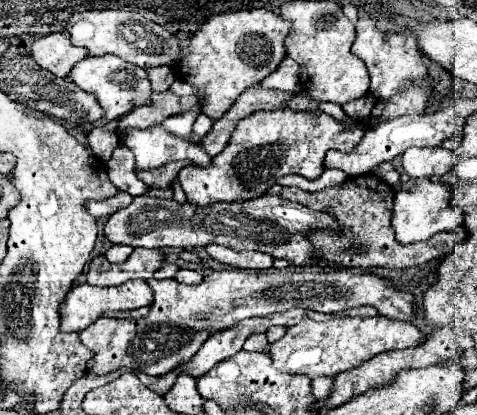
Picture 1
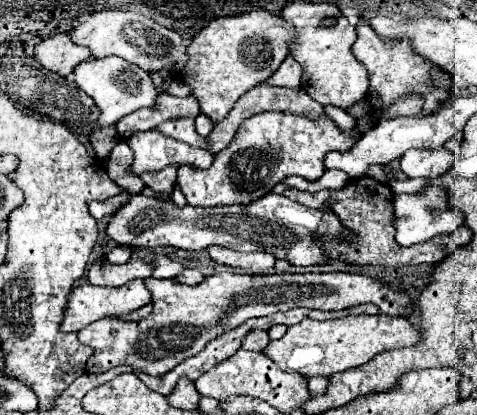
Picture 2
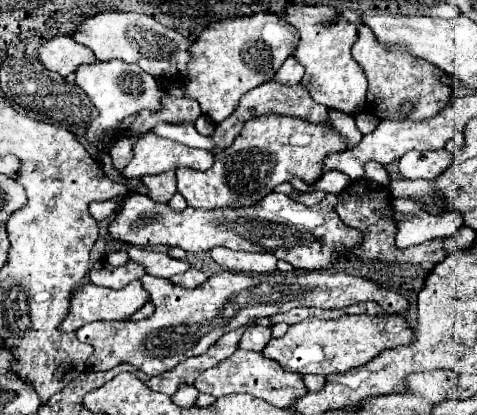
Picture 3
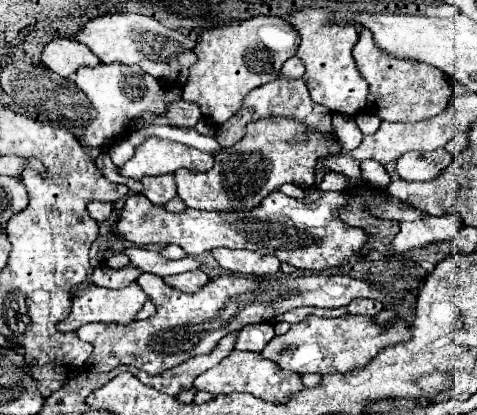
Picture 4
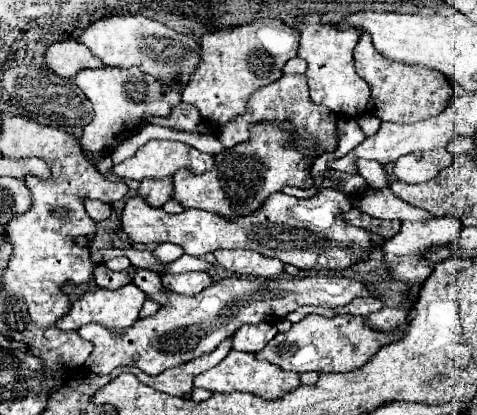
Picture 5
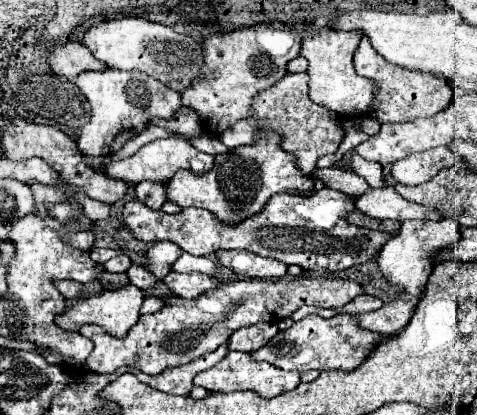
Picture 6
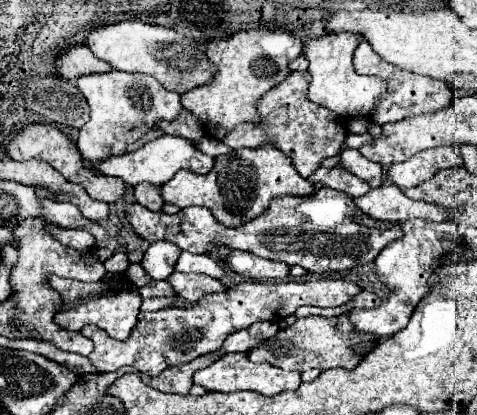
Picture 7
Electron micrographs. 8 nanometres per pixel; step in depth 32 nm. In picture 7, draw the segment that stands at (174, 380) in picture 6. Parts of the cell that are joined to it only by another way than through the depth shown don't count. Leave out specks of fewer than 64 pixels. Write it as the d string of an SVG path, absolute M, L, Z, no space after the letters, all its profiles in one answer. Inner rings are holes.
M216 350L214 354L204 354L196 360L192 360L186 366L176 366L176 368L168 368L164 370L160 376L142 376L148 380L150 386L170 386L172 394L188 394L192 388L192 376L194 372L198 372L200 368L206 368L210 364L214 364L214 360L218 360L222 354L220 350Z

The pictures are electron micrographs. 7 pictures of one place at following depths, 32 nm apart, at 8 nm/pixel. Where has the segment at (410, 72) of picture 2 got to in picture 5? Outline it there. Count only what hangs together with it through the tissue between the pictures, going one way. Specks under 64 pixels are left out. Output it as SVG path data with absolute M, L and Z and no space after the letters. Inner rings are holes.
M368 32L360 34L360 42L354 48L354 62L356 72L370 84L372 102L370 112L384 122L418 122L440 114L452 98L452 88L448 78L442 72L424 68L424 66L410 66L402 62L392 62L382 56Z

